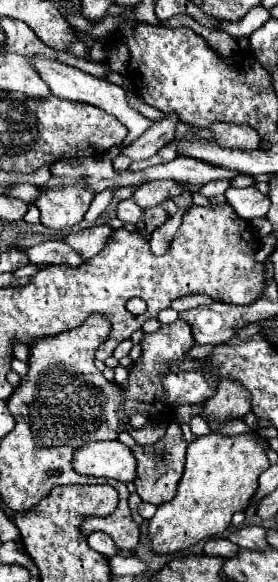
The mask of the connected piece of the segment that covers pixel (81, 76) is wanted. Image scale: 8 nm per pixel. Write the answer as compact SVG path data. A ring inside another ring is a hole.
M29 55L27 59L35 65L37 73L39 73L39 75L43 77L43 81L49 85L49 89L51 89L53 95L57 95L57 97L61 97L61 99L69 99L69 101L83 101L83 103L95 105L95 107L99 107L99 109L111 113L113 117L117 117L117 119L127 127L129 133L127 133L125 141L123 141L119 146L111 147L111 149L106 152L111 161L114 161L114 159L120 154L121 147L133 143L139 135L143 135L143 133L153 125L151 119L143 117L141 113L137 113L137 111L127 103L127 99L125 99L125 91L123 91L119 85L107 83L107 81L103 81L103 79L99 79L99 77L93 77L93 75L81 71L81 69L75 69L75 67L63 65L63 63L59 63L59 61L51 61L51 59L41 57L41 55Z

